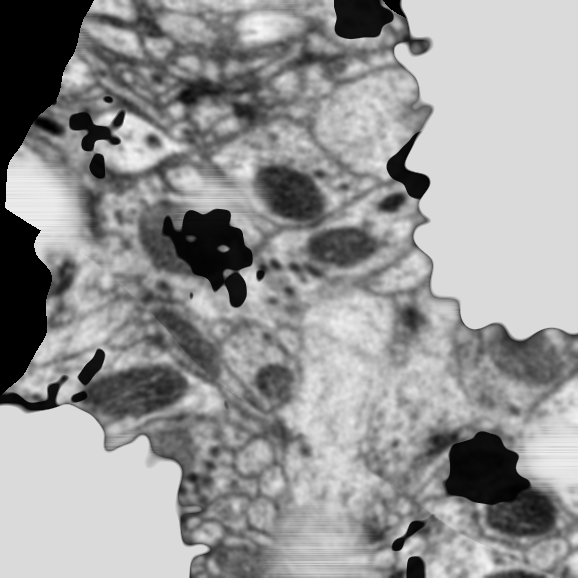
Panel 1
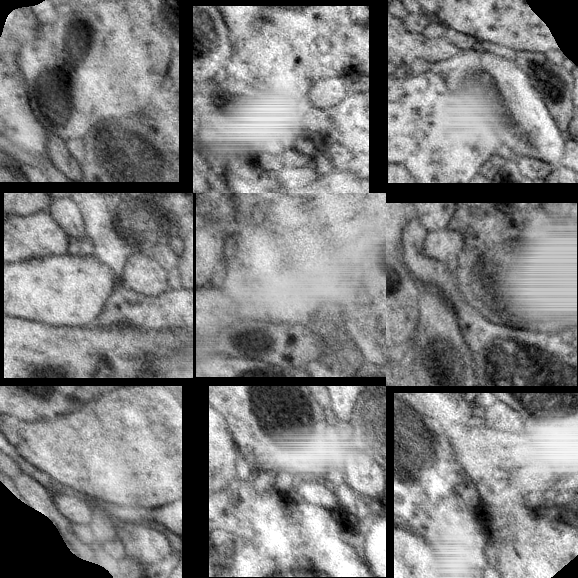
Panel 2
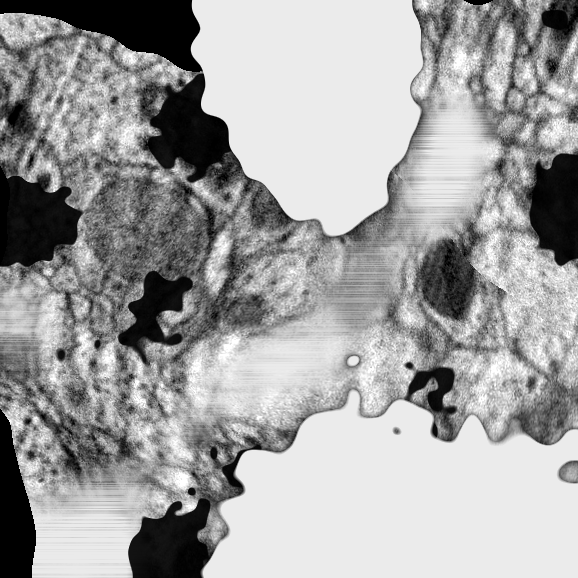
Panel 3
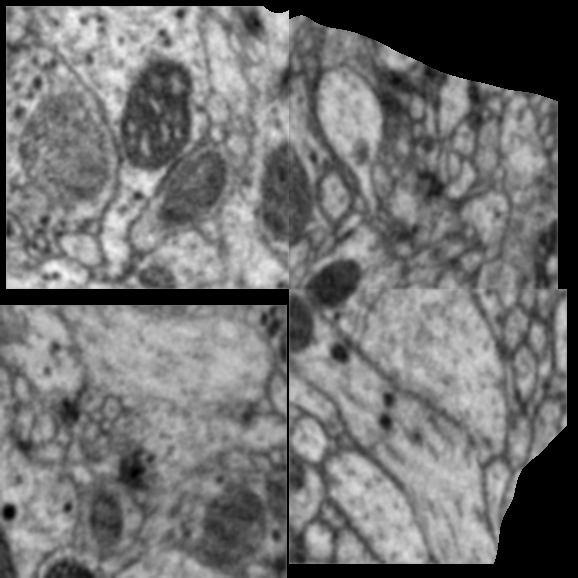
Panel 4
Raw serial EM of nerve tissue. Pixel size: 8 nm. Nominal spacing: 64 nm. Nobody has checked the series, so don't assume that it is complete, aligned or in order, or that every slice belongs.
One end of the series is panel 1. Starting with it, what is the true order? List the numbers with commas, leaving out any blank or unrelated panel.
1, 4, 2, 3

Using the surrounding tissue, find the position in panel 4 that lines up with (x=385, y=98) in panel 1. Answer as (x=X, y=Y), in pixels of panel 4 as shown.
(x=444, y=315)

